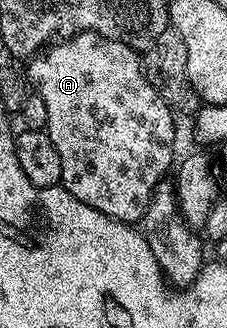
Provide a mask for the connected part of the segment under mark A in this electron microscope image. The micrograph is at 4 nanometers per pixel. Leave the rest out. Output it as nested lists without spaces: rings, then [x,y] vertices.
[[[78,32],[31,57],[26,64],[26,76],[35,95],[46,102],[46,131],[50,142],[54,142],[54,150],[58,150],[58,158],[62,158],[62,187],[74,194],[78,202],[86,202],[86,206],[94,206],[94,210],[118,222],[135,225],[143,221],[152,191],[167,177],[167,172],[169,175],[173,171],[176,124],[172,121],[172,109],[148,80],[141,53],[97,32]]]

